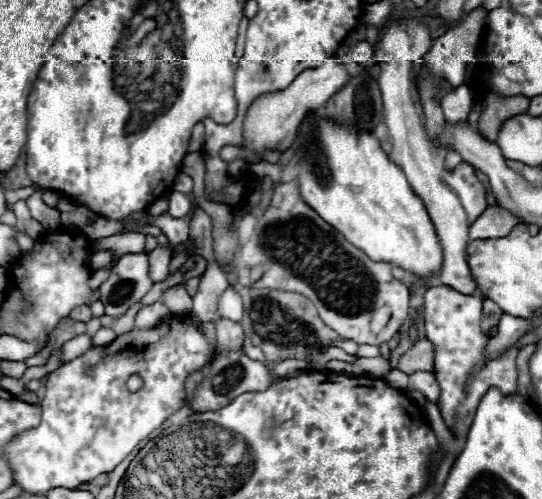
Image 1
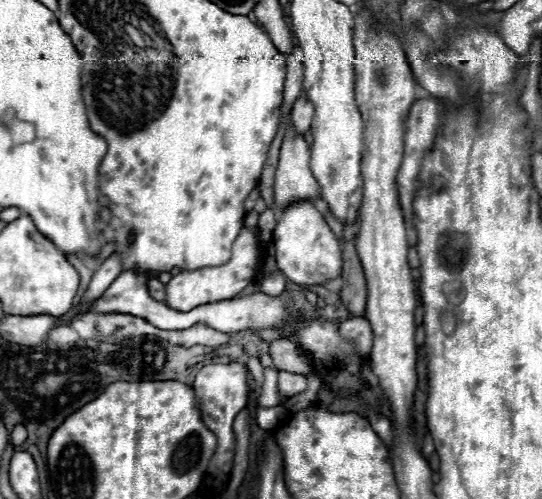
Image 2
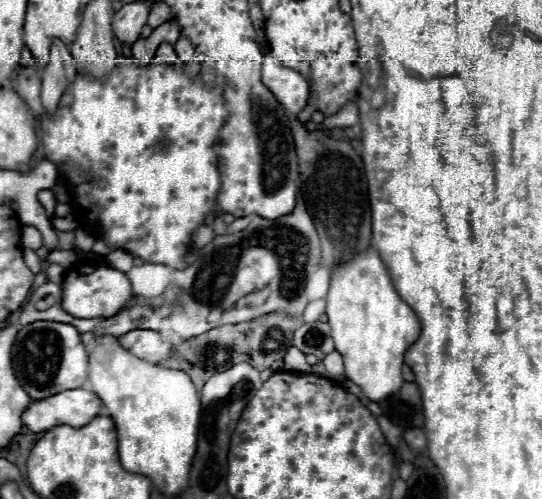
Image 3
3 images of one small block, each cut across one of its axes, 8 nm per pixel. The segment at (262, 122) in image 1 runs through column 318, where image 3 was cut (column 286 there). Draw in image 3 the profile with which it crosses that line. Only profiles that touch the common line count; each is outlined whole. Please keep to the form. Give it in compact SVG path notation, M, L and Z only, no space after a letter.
M264 58L262 82L274 92L278 102L286 106L292 114L298 114L308 102L308 82L294 68Z

